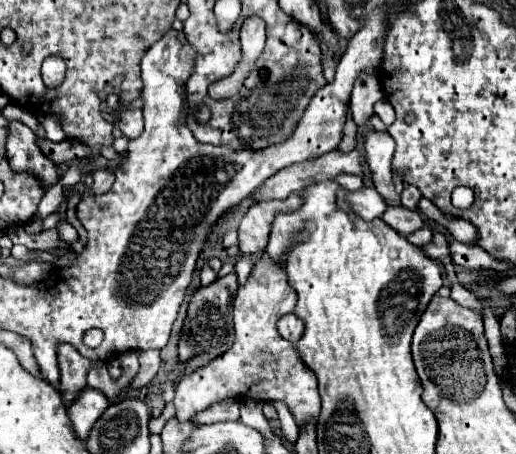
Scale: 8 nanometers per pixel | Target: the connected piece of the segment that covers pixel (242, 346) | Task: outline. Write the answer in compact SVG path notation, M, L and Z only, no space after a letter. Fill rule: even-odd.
M262 255L254 267L248 283L238 289L234 299L234 345L230 351L212 359L210 363L186 373L176 385L176 419L192 421L198 413L226 397L250 397L256 401L282 399L298 425L308 419L318 419L320 395L316 389L316 375L304 365L294 343L282 339L276 323L282 315L296 307L296 291L288 285L284 267Z

